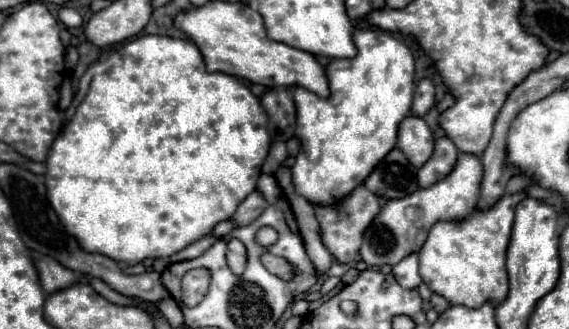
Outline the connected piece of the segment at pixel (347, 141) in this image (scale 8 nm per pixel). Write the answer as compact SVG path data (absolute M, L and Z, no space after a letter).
M355 29L353 43L357 55L353 59L331 59L325 67L329 79L329 97L323 99L303 87L291 87L297 107L295 137L301 141L301 151L291 167L293 185L313 205L329 205L349 195L361 185L375 165L395 147L399 121L411 113L411 99L415 89L415 59L411 49L395 35L381 29Z

